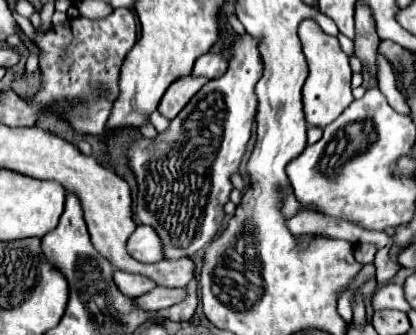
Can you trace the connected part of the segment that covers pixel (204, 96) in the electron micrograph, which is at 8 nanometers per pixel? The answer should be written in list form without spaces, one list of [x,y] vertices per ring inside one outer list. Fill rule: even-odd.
[[[235,33],[225,75],[207,81],[171,121],[169,131],[153,141],[141,137],[127,149],[129,165],[139,185],[135,219],[137,223],[155,227],[167,259],[193,257],[221,231],[223,205],[233,189],[229,177],[237,173],[251,137],[257,113],[255,83],[261,75],[263,63],[257,39],[249,33]]]

